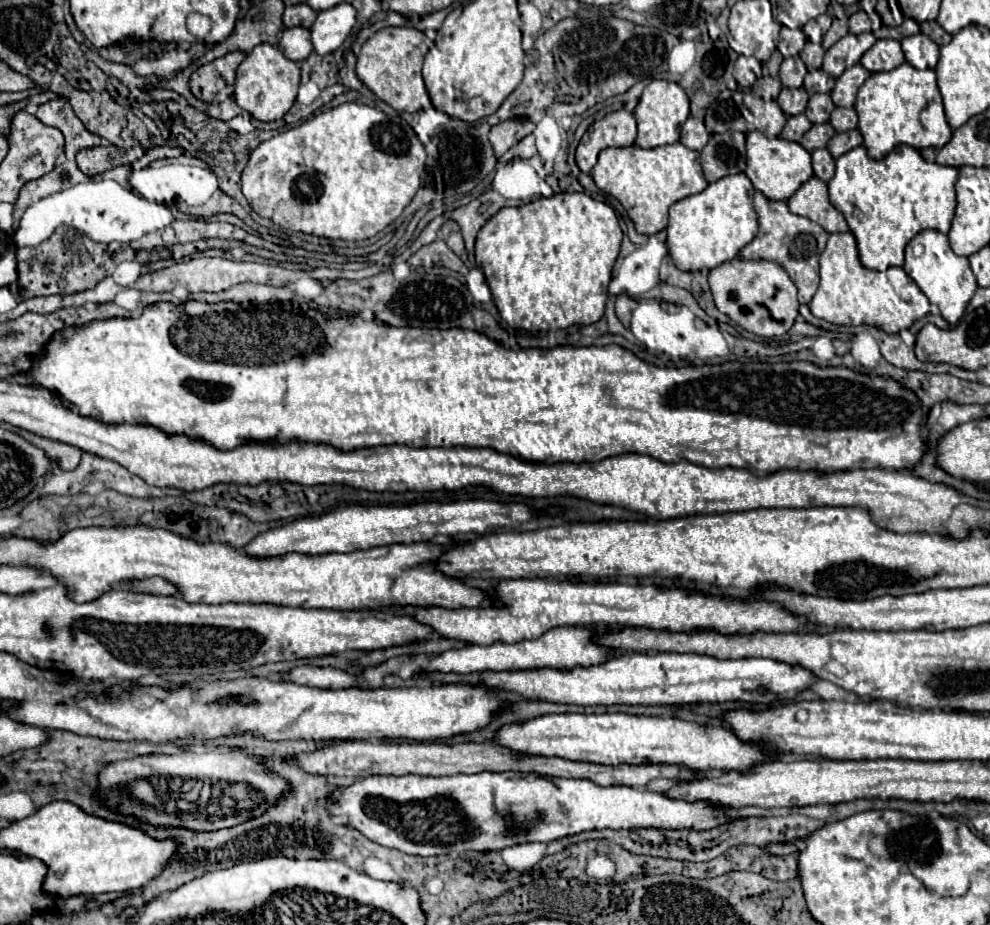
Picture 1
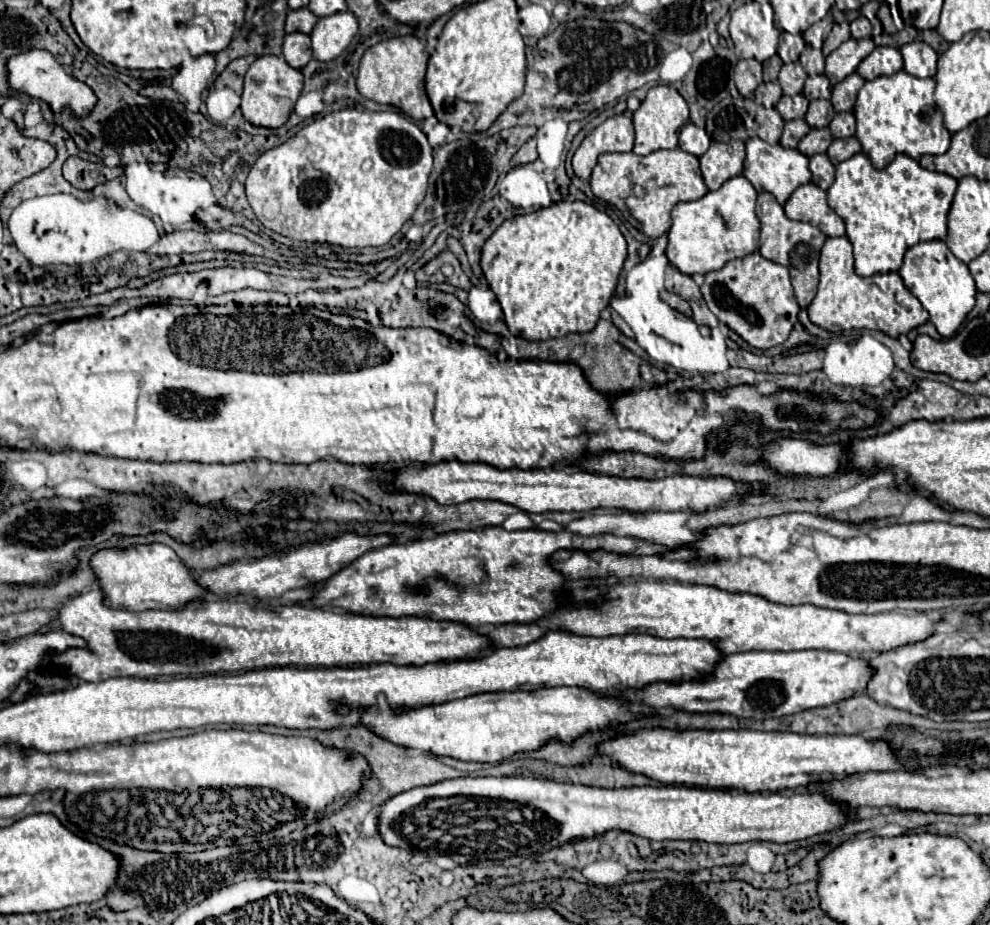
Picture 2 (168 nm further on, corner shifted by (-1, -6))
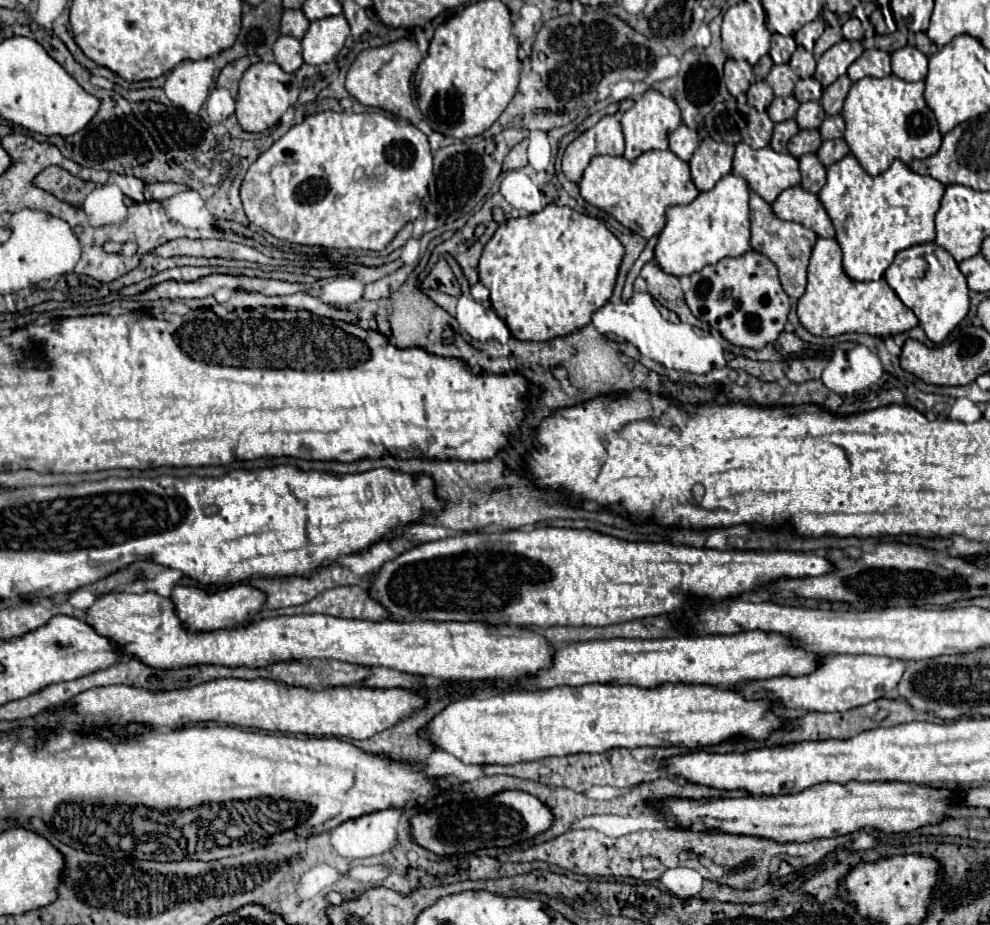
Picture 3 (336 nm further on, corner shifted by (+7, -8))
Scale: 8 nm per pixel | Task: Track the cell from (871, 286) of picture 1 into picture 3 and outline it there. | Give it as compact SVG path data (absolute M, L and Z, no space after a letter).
M819 238L809 260L807 290L799 298L797 316L815 336L837 336L845 332L863 332L871 336L895 336L919 324L917 316L899 300L885 280L857 282L841 268L841 248L835 238Z

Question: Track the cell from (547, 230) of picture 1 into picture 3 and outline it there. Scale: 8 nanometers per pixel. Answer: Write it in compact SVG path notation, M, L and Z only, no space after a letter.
M547 204L541 212L537 214L531 214L527 218L511 218L507 220L505 224L501 224L493 238L485 244L485 250L481 254L481 262L479 262L479 280L489 288L491 292L491 304L495 308L495 312L505 320L505 324L509 326L509 332L513 338L517 340L529 340L529 342L543 342L543 340L553 340L553 338L559 338L559 336L567 336L583 326L587 326L591 322L591 314L595 310L599 310L609 298L611 298L611 292L613 292L613 286L615 286L615 278L617 278L617 270L619 270L619 264L623 260L623 244L607 230L607 226L597 220L597 218L591 218L587 214L581 214L581 212L575 212L573 208L569 206L557 206L557 204Z

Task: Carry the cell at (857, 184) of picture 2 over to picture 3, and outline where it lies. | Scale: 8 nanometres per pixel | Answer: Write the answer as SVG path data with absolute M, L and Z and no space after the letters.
M847 154L827 168L827 184L819 192L843 250L843 270L853 280L879 280L891 266L895 254L915 244L935 240L935 214L945 186L931 176L915 174L907 164L895 160L883 174L869 176L861 164Z

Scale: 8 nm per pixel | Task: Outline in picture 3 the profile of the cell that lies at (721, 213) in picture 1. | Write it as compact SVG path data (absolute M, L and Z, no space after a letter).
M727 174L715 188L701 192L691 204L669 206L667 224L655 246L655 260L661 270L673 276L691 276L727 256L741 256L749 250L749 188L741 176Z

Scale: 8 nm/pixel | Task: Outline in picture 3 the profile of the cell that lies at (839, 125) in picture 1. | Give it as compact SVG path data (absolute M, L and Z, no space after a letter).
M835 114L835 116L827 116L823 120L823 124L819 126L819 132L821 132L821 138L823 140L833 140L833 138L843 138L843 132L845 132L845 120L841 114Z

